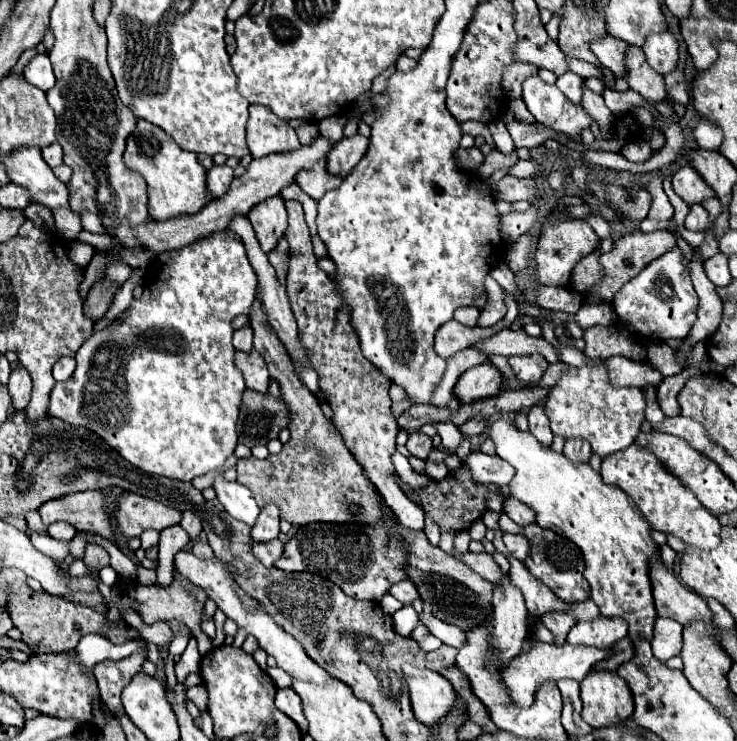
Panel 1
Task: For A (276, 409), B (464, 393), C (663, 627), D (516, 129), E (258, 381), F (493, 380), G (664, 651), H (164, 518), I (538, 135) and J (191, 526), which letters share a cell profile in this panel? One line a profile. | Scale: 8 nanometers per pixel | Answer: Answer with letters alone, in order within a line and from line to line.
A
B F
C G
D I
E
H
J

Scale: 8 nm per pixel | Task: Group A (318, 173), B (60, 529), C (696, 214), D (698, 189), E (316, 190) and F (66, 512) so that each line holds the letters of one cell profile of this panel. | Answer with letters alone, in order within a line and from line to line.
A E
B
C
D
F

